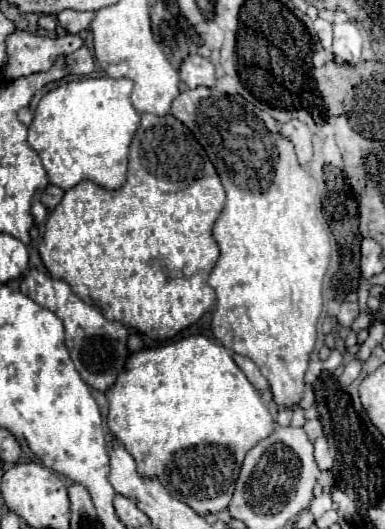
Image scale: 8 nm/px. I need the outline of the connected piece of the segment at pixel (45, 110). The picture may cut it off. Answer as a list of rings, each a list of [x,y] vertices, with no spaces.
[[[88,77],[76,81],[64,81],[60,87],[46,93],[36,111],[32,125],[28,127],[28,143],[40,155],[42,165],[48,173],[48,181],[56,187],[68,191],[80,181],[92,181],[104,189],[118,189],[126,181],[128,165],[128,147],[138,129],[140,113],[130,103],[134,83],[130,79],[112,79],[112,77]]]

